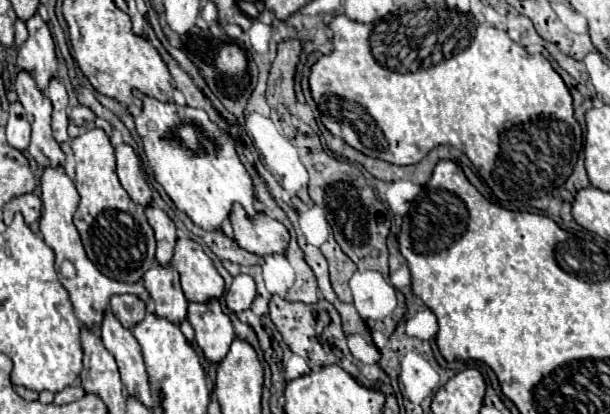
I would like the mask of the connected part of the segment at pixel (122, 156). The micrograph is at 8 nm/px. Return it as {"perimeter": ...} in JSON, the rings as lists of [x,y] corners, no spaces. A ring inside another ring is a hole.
{"perimeter":[[[128,144],[116,146],[116,166],[118,166],[120,184],[130,194],[130,198],[136,204],[140,204],[142,208],[150,206],[152,204],[152,192],[150,192],[146,180],[142,178],[140,160]]]}

